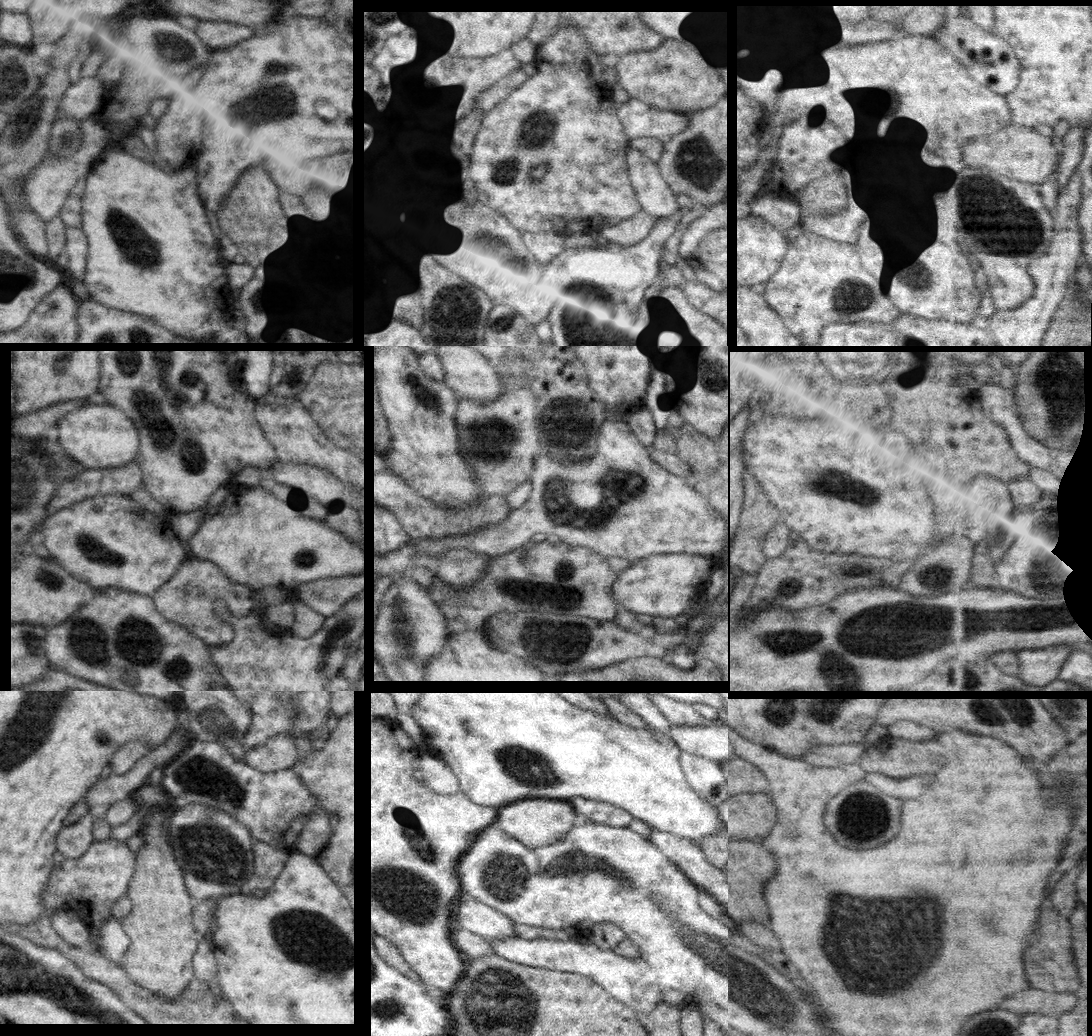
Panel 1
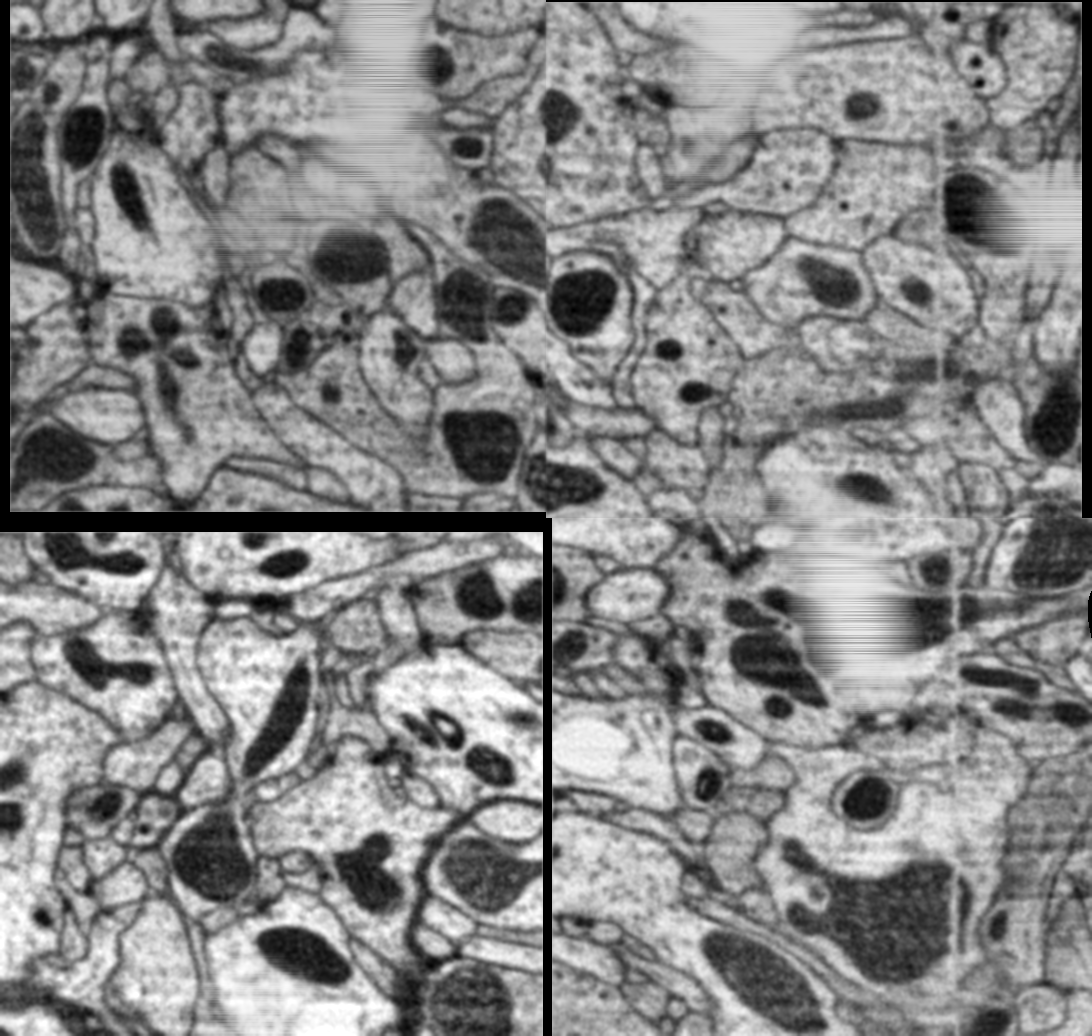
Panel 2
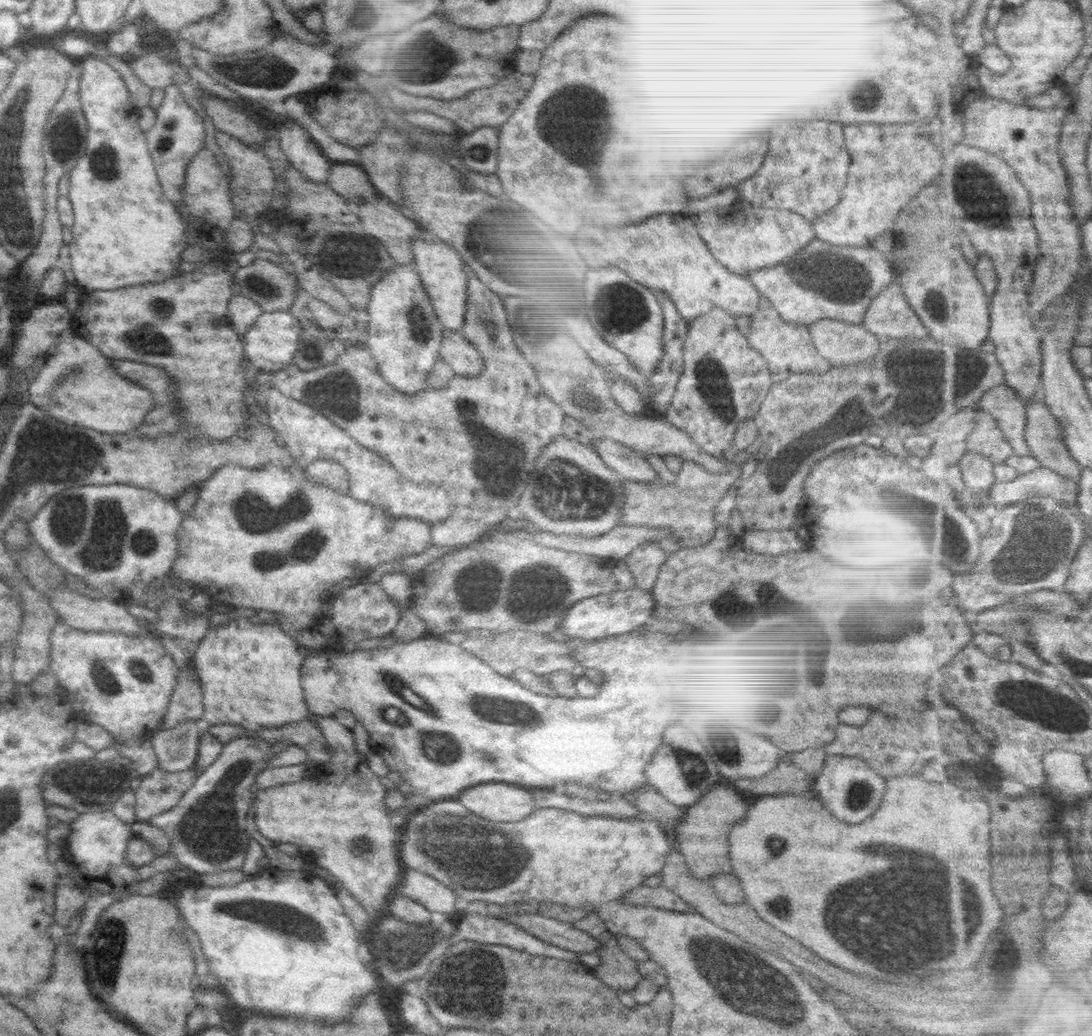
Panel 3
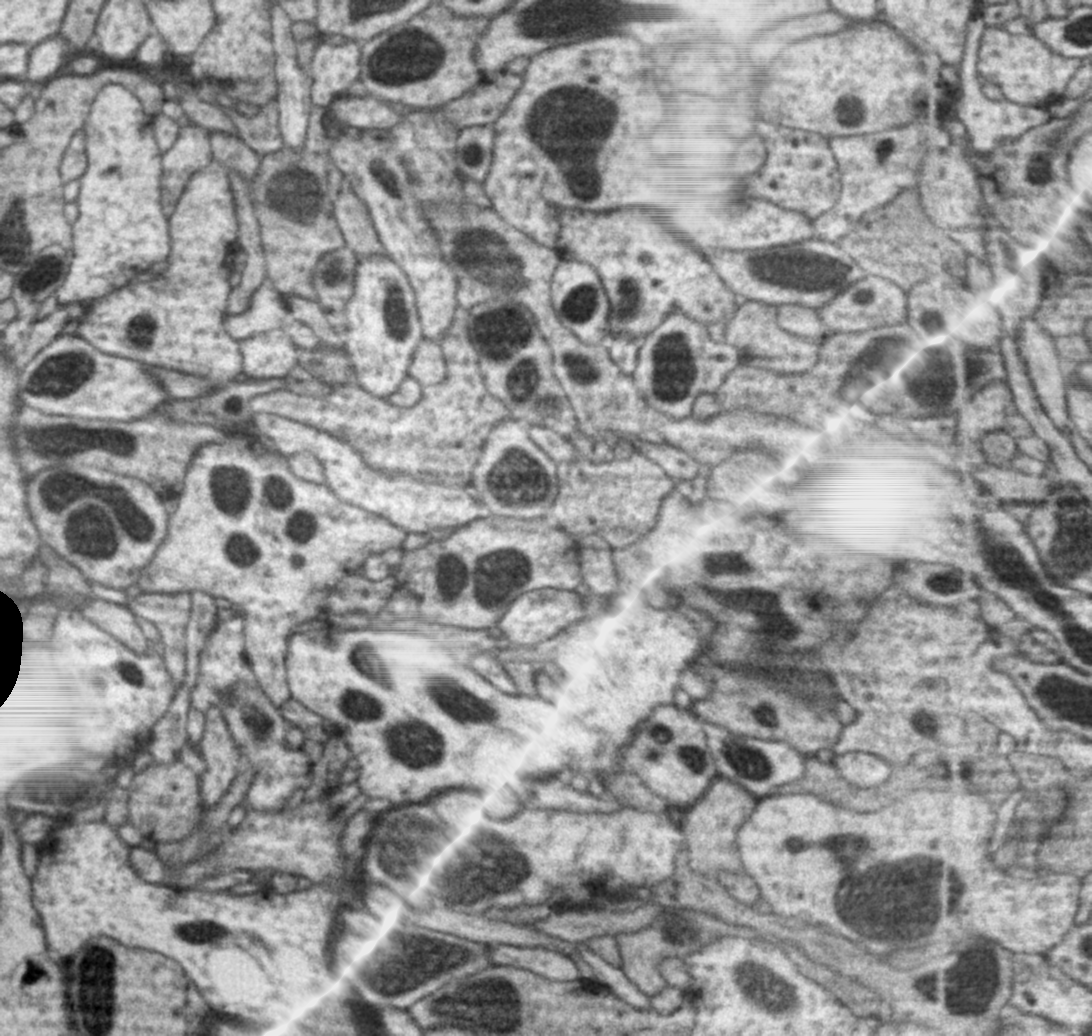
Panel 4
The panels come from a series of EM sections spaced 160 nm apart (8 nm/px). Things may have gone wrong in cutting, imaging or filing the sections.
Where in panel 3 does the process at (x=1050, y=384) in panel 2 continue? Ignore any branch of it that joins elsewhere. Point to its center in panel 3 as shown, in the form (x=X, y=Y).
(x=1044, y=433)

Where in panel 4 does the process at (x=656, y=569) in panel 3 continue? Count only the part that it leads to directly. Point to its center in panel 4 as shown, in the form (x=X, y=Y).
(x=599, y=574)

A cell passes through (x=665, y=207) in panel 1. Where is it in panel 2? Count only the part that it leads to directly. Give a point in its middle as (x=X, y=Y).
(x=649, y=165)

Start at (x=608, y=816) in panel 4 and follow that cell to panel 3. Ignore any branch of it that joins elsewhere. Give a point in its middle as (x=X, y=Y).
(x=737, y=1004)

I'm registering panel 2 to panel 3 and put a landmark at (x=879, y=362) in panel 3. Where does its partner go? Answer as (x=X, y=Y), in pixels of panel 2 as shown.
(x=863, y=354)

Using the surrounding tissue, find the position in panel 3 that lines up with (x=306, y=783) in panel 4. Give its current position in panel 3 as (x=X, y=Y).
(x=322, y=777)

